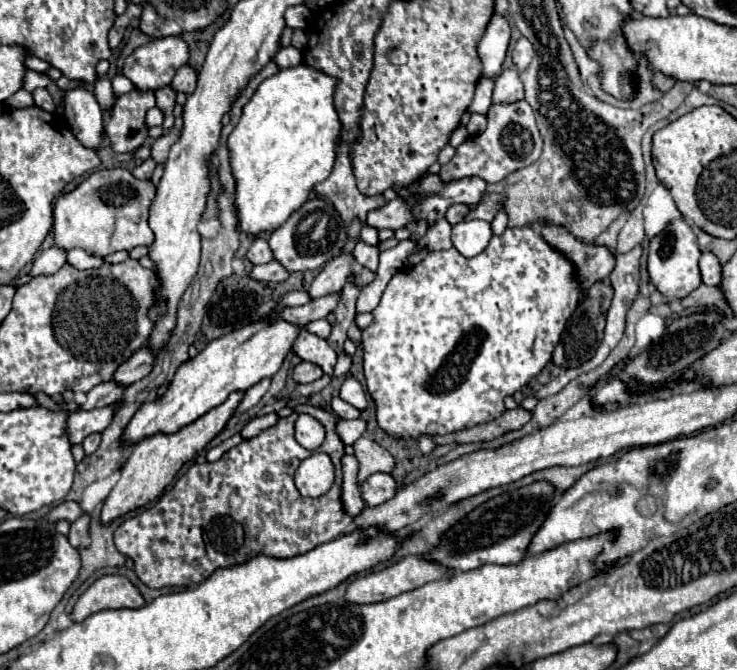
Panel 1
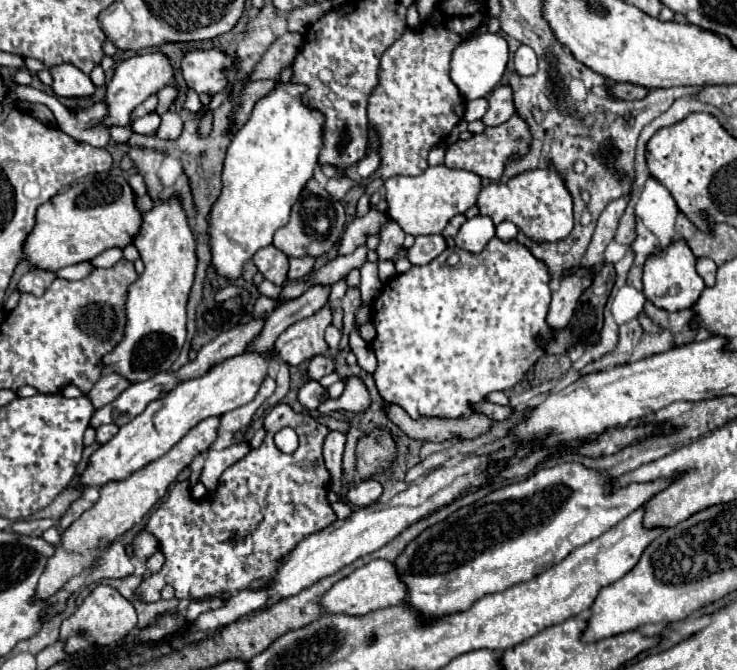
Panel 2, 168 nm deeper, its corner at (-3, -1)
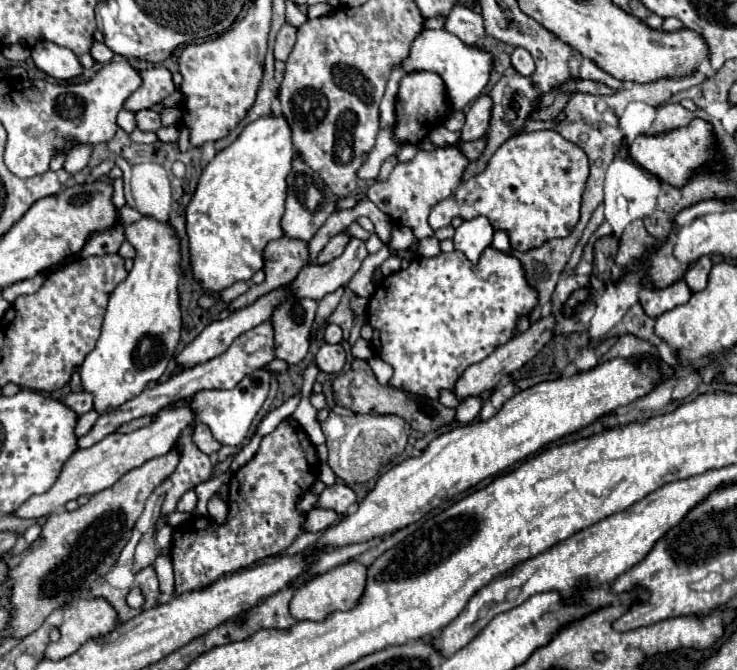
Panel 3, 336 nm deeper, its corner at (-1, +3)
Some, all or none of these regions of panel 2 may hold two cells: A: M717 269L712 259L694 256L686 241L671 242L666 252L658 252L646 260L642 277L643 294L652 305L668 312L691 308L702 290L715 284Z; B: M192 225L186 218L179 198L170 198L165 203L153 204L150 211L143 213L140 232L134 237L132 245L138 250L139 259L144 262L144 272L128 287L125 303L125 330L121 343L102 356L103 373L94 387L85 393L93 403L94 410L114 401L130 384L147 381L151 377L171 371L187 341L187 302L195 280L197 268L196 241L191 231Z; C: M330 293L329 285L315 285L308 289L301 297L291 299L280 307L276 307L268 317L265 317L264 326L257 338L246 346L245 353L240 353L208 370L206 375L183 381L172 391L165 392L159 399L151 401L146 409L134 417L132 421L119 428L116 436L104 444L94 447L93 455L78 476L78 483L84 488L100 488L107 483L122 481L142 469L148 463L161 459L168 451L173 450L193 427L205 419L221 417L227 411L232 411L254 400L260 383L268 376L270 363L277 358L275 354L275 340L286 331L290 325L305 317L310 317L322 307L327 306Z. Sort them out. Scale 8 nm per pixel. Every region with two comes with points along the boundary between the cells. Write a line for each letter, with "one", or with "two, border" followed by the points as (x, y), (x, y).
A: two, border (697, 258), (695, 270), (706, 286)
B: two, border (103, 372), (116, 372), (130, 383)
C: two, border (245, 352), (259, 352), (266, 356), (273, 354)

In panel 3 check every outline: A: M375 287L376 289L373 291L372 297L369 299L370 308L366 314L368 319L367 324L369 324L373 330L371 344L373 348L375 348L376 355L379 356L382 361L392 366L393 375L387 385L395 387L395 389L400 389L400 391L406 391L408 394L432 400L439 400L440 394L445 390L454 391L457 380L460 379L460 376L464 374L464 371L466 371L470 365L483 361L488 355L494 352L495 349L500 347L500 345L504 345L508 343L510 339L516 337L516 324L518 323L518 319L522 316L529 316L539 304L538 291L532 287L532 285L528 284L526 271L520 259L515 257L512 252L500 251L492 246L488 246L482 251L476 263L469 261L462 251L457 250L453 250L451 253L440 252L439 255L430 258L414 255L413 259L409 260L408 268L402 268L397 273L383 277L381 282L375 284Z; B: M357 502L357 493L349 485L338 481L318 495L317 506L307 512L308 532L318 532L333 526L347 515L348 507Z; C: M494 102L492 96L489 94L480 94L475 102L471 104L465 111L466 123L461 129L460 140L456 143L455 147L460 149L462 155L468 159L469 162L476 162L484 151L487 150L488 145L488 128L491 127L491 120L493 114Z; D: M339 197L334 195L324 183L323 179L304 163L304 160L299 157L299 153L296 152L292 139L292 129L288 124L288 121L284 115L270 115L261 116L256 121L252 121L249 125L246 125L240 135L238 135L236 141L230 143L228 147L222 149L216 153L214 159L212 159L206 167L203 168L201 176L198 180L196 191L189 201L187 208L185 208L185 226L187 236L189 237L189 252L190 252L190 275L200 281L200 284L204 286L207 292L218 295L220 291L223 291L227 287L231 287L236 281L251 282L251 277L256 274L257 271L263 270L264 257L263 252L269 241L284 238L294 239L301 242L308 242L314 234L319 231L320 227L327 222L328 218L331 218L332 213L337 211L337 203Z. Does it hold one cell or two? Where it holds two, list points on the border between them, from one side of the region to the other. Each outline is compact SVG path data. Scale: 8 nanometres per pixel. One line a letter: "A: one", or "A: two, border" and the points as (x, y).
A: one
B: two, border (316, 506), (331, 508), (340, 518)
C: two, border (486, 134), (482, 134), (478, 138), (460, 140)
D: two, border (298, 157), (291, 162), (285, 179), (286, 198), (279, 220), (283, 235)

